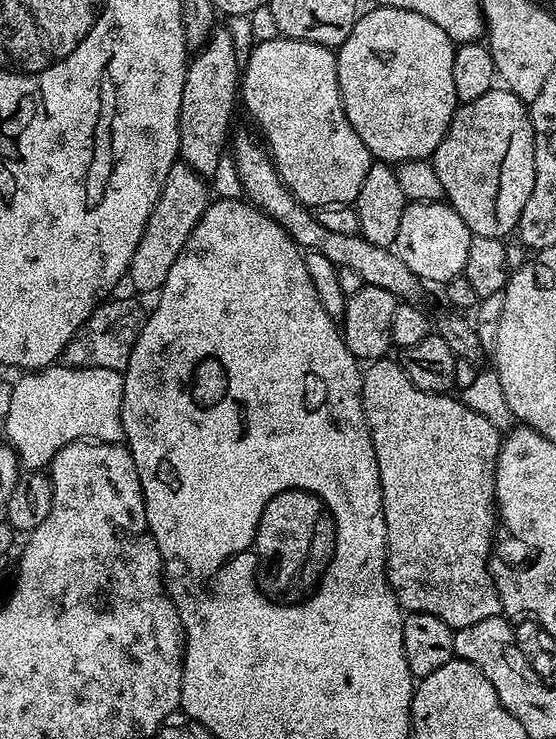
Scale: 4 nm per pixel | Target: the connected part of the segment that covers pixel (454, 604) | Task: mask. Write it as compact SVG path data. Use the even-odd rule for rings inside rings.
M395 359L373 360L363 369L360 401L370 430L380 475L388 539L388 584L401 609L440 618L453 630L501 615L500 595L490 571L498 523L496 463L501 429L474 414L452 394L418 390Z

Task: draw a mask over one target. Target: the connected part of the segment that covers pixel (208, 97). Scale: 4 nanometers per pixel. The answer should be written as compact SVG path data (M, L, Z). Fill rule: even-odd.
M220 26L213 29L212 36L207 40L207 45L195 53L188 61L188 69L186 70L186 82L182 86L182 110L180 111L180 155L179 159L194 169L198 175L205 178L211 178L214 174L214 170L218 166L218 162L222 162L222 158L226 154L226 149L230 144L230 131L228 127L232 124L232 111L238 108L238 89L240 87L240 81L242 79L242 60L241 57L236 57L236 48L238 48L238 42L232 38L227 30L227 27Z

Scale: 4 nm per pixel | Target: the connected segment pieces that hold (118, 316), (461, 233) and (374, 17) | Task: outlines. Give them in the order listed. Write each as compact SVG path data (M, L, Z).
M109 298L99 304L64 348L63 363L70 368L109 368L123 370L144 328L146 308L132 300Z
M405 203L402 222L398 225L398 238L394 251L421 282L433 280L437 286L447 284L450 278L461 275L466 266L466 253L470 251L472 231L462 222L451 204Z
M373 6L357 19L346 42L336 52L336 69L342 106L354 134L362 138L366 150L377 161L397 165L407 160L427 160L438 150L458 101L454 94L454 54L452 40L430 18L414 14L414 10Z

